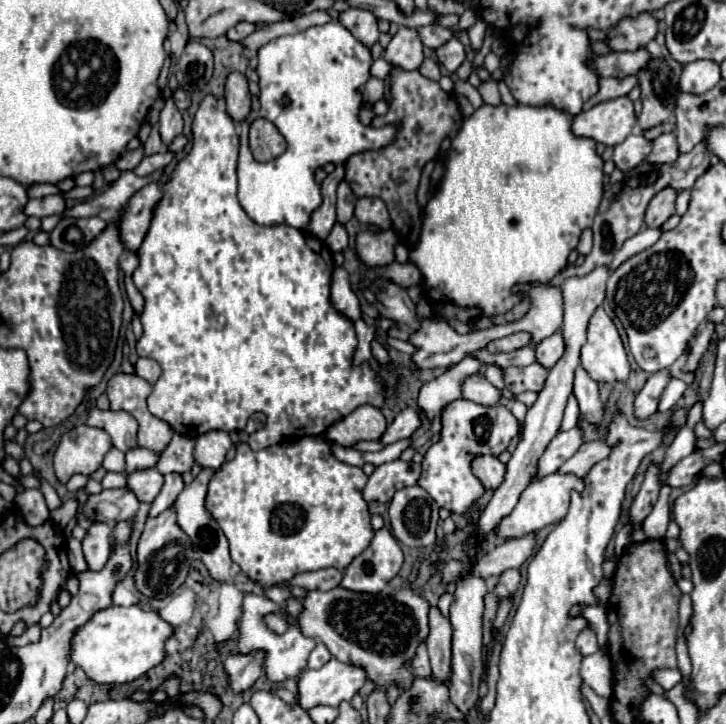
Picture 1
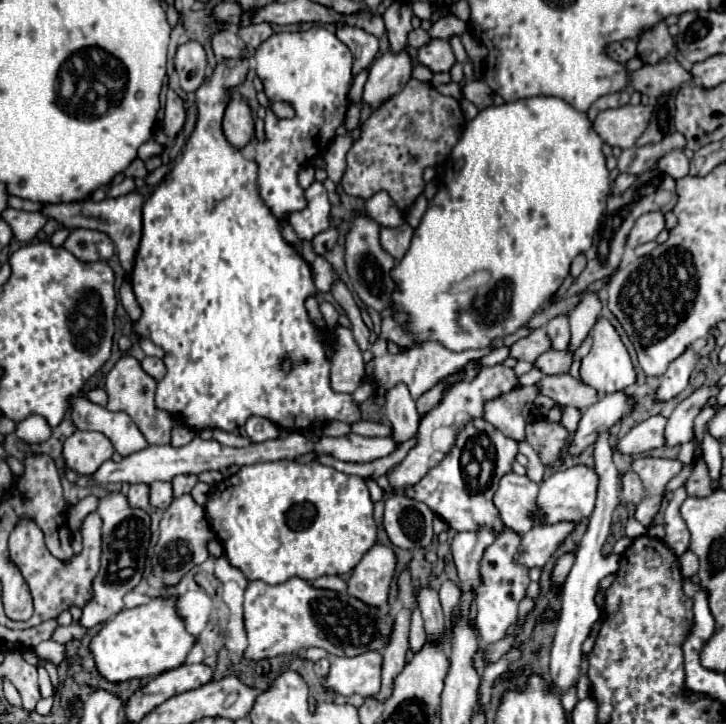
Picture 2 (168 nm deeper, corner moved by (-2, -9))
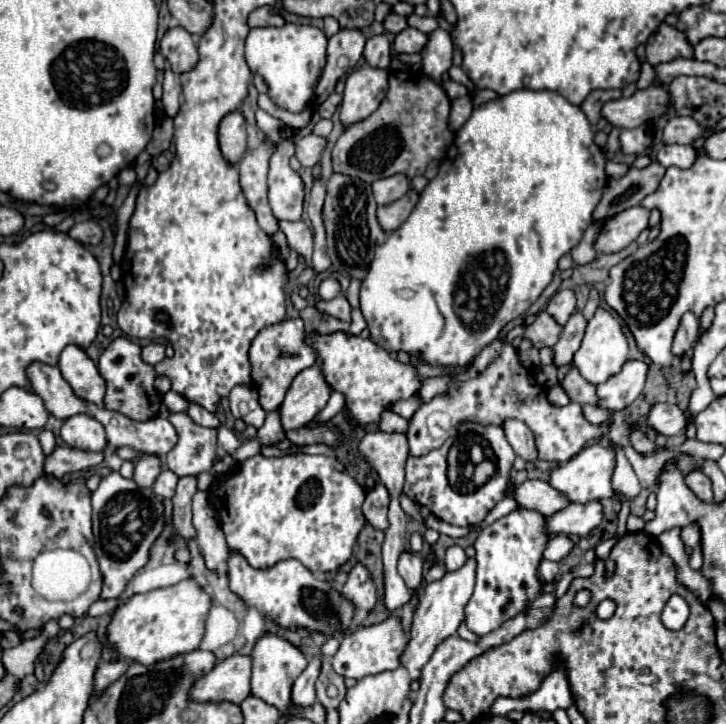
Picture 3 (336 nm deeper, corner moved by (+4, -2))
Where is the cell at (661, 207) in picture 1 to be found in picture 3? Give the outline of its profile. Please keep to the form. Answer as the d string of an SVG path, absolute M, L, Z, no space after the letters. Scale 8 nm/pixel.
M632 206L632 210L622 210L616 218L608 218L604 230L600 230L600 238L596 238L596 252L612 254L624 250L644 228L648 228L648 216L650 210Z

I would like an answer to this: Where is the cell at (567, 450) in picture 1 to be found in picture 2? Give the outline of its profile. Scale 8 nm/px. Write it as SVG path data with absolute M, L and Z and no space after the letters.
M622 391L608 395L602 401L588 407L582 413L578 429L572 435L572 441L568 443L568 453L574 457L580 455L588 445L592 445L596 441L600 431L606 431L614 423L618 423L628 409L630 409L630 397Z

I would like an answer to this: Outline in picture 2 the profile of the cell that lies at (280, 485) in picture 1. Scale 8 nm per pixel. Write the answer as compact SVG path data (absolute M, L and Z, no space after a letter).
M284 459L244 465L212 487L204 511L212 531L224 545L230 565L240 569L248 581L264 581L268 585L286 583L290 577L312 581L322 575L350 573L376 543L376 523L372 519L372 501L366 481L318 461L296 463Z

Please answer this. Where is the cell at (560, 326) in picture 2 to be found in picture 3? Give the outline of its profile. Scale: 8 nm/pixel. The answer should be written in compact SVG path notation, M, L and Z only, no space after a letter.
M558 290L550 302L548 302L548 308L546 312L552 314L556 318L558 324L566 324L568 318L572 316L574 312L574 306L576 306L576 296L574 296L574 290Z

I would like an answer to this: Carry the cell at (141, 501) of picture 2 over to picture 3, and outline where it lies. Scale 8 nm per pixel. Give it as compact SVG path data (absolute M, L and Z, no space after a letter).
M144 454L144 458L140 458L140 462L136 462L134 480L142 488L152 488L154 480L158 478L160 472L162 472L162 458L154 456L154 454Z

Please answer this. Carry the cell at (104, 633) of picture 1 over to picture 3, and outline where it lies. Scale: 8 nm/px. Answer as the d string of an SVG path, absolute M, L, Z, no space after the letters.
M186 578L174 586L156 588L146 594L134 594L126 604L116 608L116 614L108 624L110 646L122 658L140 662L144 666L182 652L192 652L204 638L204 622L210 606L210 596L194 578Z

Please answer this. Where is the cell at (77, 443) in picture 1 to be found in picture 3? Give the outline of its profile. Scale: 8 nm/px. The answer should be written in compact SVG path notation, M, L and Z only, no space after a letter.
M74 414L66 418L60 436L68 446L80 450L100 452L106 446L104 426L90 414Z

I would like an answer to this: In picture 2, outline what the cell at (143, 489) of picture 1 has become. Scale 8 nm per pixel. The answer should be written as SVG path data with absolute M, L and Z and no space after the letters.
M156 481L150 485L150 503L158 509L166 509L172 503L172 483Z

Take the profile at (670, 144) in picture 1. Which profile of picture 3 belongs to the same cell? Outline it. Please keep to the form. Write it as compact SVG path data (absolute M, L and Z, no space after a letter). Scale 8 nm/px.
M666 144L658 152L658 162L666 168L668 166L690 168L696 158L698 158L698 150L694 146L682 146L682 144Z

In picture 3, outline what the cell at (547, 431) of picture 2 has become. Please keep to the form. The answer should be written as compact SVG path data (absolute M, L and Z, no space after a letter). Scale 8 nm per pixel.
M506 344L502 354L486 368L484 374L480 374L478 378L460 382L452 388L452 392L448 396L436 396L432 402L422 404L416 414L410 420L410 430L408 430L408 442L410 442L410 452L414 456L424 456L430 450L438 448L438 440L428 436L428 428L426 428L426 418L432 412L448 412L452 416L454 426L448 432L448 438L455 436L458 427L462 422L478 422L488 426L488 424L496 424L502 426L504 420L508 418L516 418L528 424L528 428L534 432L536 436L536 446L538 446L538 458L540 460L556 460L560 464L568 462L572 456L576 456L584 444L588 444L594 438L602 438L604 434L608 434L610 430L610 420L602 422L602 424L590 424L584 414L582 414L582 406L578 402L572 402L568 406L554 406L548 402L546 398L546 386L542 386L536 380L534 370L526 368L520 360L518 360L518 350L512 344Z

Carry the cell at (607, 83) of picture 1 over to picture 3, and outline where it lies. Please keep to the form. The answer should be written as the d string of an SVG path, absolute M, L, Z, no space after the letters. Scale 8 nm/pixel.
M592 90L592 94L588 94L588 98L580 104L580 108L586 114L588 122L592 126L596 126L598 120L602 118L602 112L600 112L602 106L610 100L618 100L620 96L622 96L620 90Z

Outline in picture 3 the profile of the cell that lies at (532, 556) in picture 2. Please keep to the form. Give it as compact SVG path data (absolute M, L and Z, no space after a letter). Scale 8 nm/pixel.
M572 502L568 508L546 518L546 530L548 534L564 532L568 536L588 536L594 528L598 528L602 518L604 514L600 502Z

